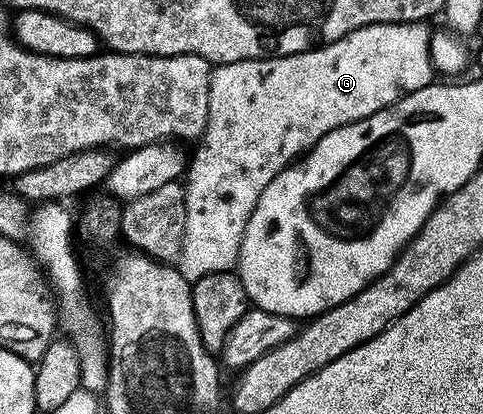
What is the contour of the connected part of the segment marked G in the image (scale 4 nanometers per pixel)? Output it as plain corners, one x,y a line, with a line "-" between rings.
420,21
369,25
306,53
237,61
211,68
206,131
200,138
199,149
189,158
184,174
186,242
178,261
186,279
193,283
206,275
231,272
237,266
246,228
260,203
260,195
264,195
264,187
321,137
395,105
404,95
413,95
435,80
436,70
430,61
430,27

